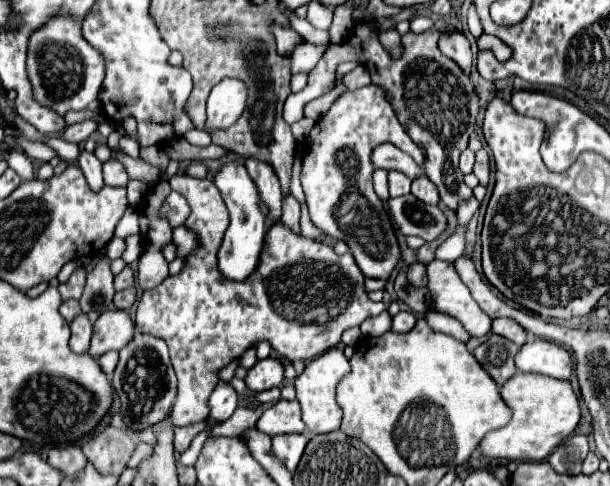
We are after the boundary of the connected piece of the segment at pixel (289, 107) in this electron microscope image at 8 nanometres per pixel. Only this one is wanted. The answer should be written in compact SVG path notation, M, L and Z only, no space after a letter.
M357 23L355 29L351 29L347 41L325 51L325 55L309 75L307 87L287 97L283 117L287 123L299 121L303 117L303 107L309 101L333 89L335 69L339 61L359 61L369 69L373 83L381 85L381 89L387 93L387 99L391 101L395 115L409 137L425 151L425 175L439 189L441 201L451 211L455 211L461 199L469 199L473 195L473 191L463 181L463 173L459 171L459 155L467 149L469 137L475 131L479 115L479 95L461 67L439 51L437 39L437 29L431 29L423 35L415 35L409 31L401 39L403 55L399 59L393 59L377 41L377 29L373 27L373 23Z

